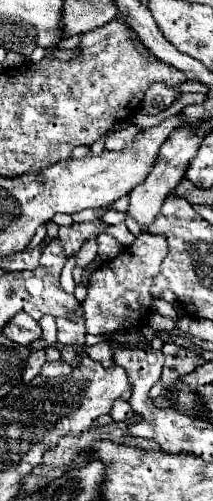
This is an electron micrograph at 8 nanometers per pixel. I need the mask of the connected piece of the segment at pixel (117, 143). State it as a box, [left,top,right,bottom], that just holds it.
[104,125,140,149]

